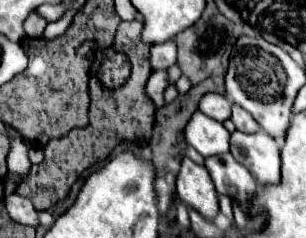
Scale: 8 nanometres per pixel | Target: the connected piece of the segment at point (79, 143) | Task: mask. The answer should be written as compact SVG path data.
M143 19L123 21L123 23L119 25L115 47L117 47L119 53L125 53L129 59L133 59L129 79L127 79L121 87L117 87L117 89L107 89L107 87L103 87L99 81L93 79L93 83L91 83L89 125L83 127L83 129L73 129L73 131L67 133L65 137L53 139L51 143L47 143L45 149L43 149L43 151L45 151L45 159L43 159L39 165L33 165L29 177L27 177L25 181L19 183L17 193L23 195L23 197L27 197L27 199L31 199L31 203L35 205L37 211L49 209L49 207L53 207L57 201L65 199L67 193L69 193L69 189L71 189L71 185L79 179L79 175L81 175L87 167L95 165L99 159L105 161L105 159L109 157L109 153L113 151L113 147L119 143L119 137L123 137L123 139L135 137L135 139L141 139L141 141L145 141L145 139L151 137L151 129L153 129L153 123L155 123L155 105L153 105L153 101L151 101L151 99L147 97L147 93L145 93L145 83L147 83L147 79L149 79L149 75L151 75L151 71L153 71L153 69L151 69L151 63L149 63L149 49L151 49L151 45L141 41L141 31L143 31Z

